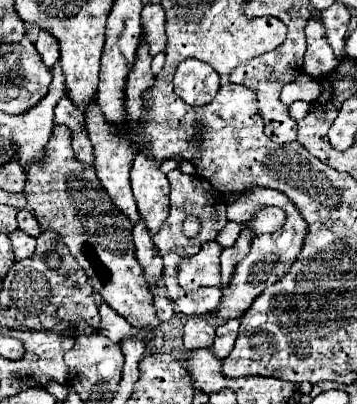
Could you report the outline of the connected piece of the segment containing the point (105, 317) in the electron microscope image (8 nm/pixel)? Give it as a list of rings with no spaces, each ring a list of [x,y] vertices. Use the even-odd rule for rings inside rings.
[[[105,302],[99,306],[99,314],[101,314],[99,334],[107,336],[111,342],[121,342],[123,338],[131,338],[137,334],[137,330],[133,330],[133,326],[129,322],[125,322],[125,318],[121,318]]]

